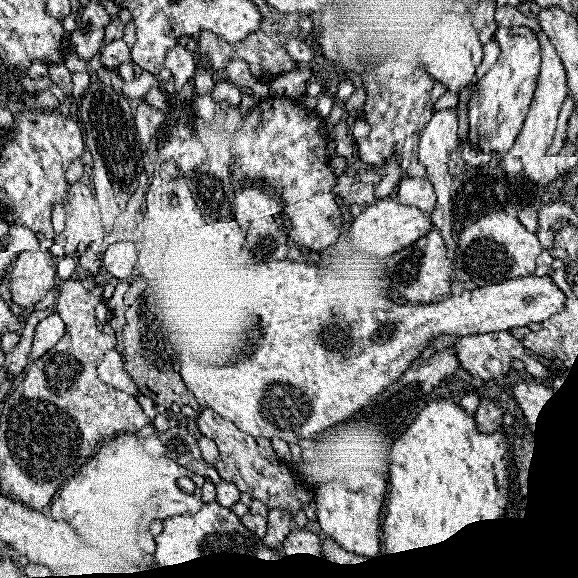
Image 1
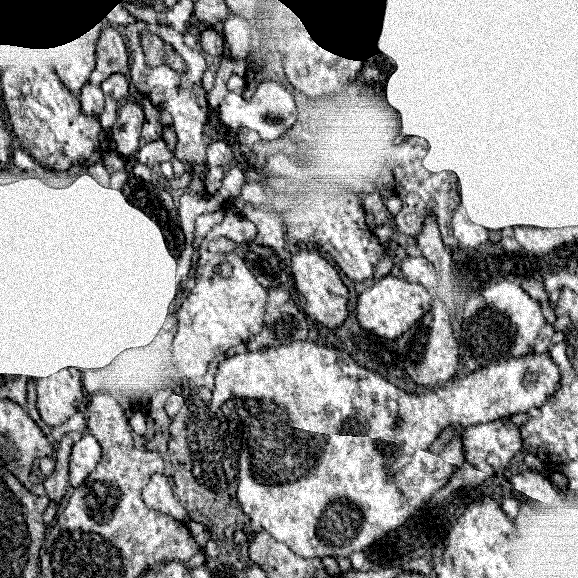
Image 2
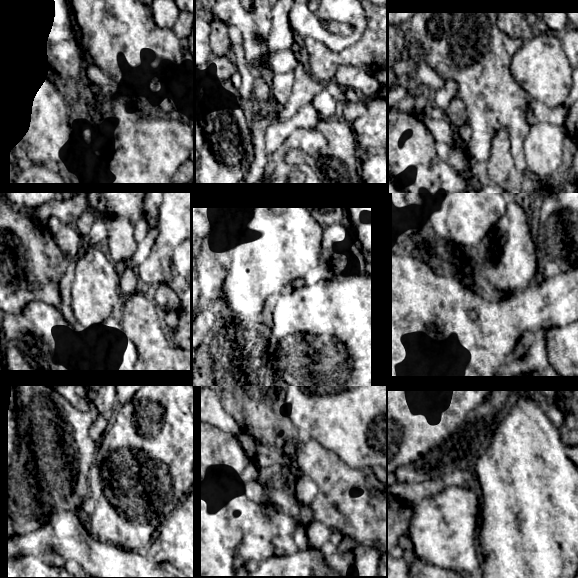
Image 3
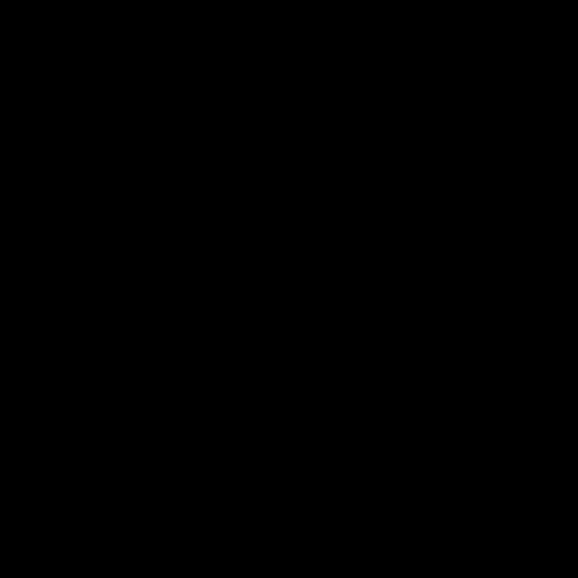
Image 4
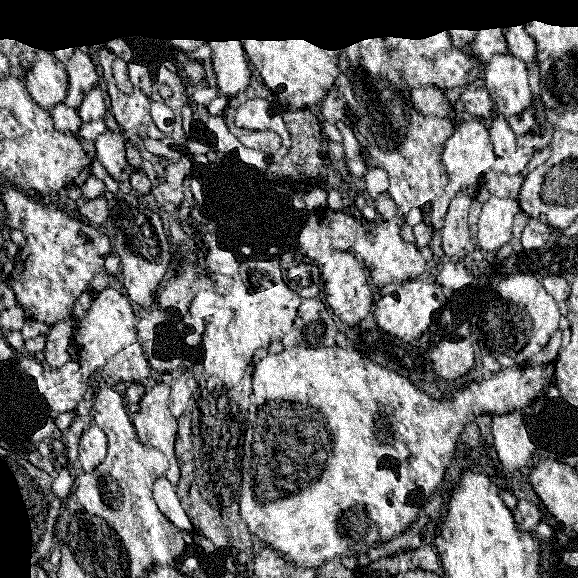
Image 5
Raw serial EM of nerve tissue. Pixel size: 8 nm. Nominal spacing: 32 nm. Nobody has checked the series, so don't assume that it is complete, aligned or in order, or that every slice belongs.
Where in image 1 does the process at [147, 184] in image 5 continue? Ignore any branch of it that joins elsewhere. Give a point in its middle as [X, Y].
[117, 53]

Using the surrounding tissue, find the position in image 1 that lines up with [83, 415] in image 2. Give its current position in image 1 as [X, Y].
[52, 297]

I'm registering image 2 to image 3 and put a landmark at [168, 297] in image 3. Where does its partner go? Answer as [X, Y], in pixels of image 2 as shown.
[133, 397]

